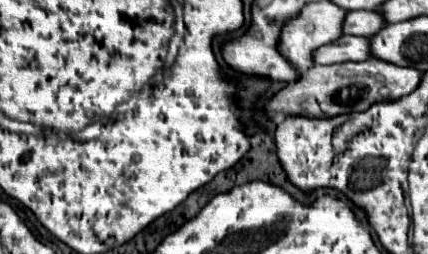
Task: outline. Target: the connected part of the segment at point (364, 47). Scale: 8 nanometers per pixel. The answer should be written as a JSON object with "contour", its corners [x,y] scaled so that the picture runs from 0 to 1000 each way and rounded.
{"contour":[[[792,146],[773,177],[755,177],[736,209],[736,256],[778,256],[806,240],[853,240],[862,224],[862,154],[857,146]]]}

